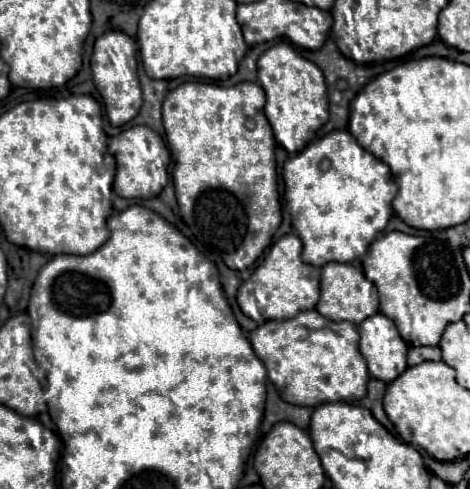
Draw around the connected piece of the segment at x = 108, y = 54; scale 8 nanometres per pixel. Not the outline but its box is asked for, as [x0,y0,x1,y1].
[91,30,143,126]

